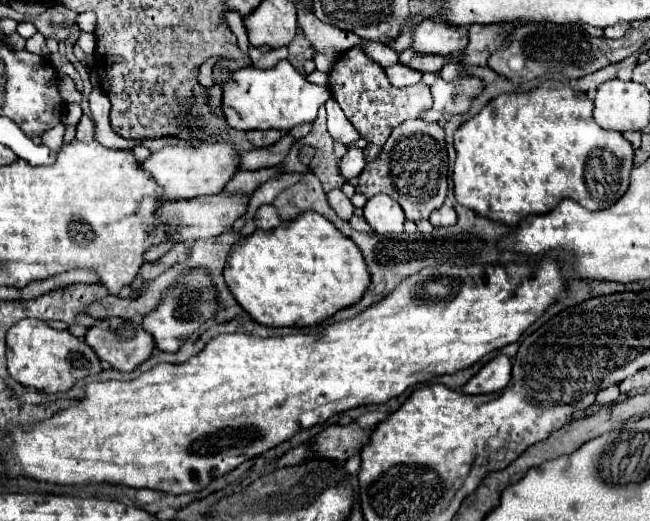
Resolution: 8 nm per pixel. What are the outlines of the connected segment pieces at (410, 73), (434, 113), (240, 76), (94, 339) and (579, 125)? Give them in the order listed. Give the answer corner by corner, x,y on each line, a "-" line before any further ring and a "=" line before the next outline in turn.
391,65
385,69
389,81
393,87
409,87
409,85
415,85
421,81
421,73
415,71
415,69
409,69
405,65
=
441,77
431,85
431,95
433,95
433,107
423,113
423,121
433,121
433,123
445,123
457,113
467,113
473,97
481,93
483,83
477,77
463,77
457,83
447,83
=
281,61
273,69
255,69
243,67
221,79
223,83
223,115
227,117
229,127
251,131
251,129
279,129
289,131
295,125
313,123
317,109
325,103
331,93
327,87
309,83
289,61
=
121,317
97,321
87,331
85,341
105,365
117,371
133,371
155,349
153,337
141,325
=
547,79
539,87
535,87
531,91
525,91
525,93
505,93
505,95
499,95
499,97
491,99
479,111
479,115
471,117
469,121
465,121
459,127
459,135
455,131
455,151
457,151
457,159
455,159
455,169
453,169
453,183
455,183
455,197
457,197
457,201
463,207
475,211
477,215
481,215
481,217
487,217
489,215
491,221
499,221
499,223
505,223
505,225
517,225
523,219
527,219
529,215
549,213
561,199
573,199
579,205
583,205
585,209
591,209
591,211
599,211
599,209
605,209
605,207
613,205
627,191
629,173
633,169
633,147
631,147
631,143
627,139
623,139
621,133
601,129
593,121
591,109
593,109
593,101
589,101
585,93
579,93
579,91
571,89
569,85
565,85
563,81
555,81
555,79

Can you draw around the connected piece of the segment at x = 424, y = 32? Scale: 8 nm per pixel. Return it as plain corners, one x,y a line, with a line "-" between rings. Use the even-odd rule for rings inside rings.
431,19
417,25
411,37
411,49
419,55
449,57
467,45
467,27
451,27

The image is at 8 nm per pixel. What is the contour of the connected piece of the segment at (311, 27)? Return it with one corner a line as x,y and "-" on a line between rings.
300,4
296,8
298,24
303,27
305,37
313,43
317,53
339,53
339,51
347,51
361,43
361,39
357,35
345,33
331,25
325,25
323,21
319,21
313,15
313,11
303,8

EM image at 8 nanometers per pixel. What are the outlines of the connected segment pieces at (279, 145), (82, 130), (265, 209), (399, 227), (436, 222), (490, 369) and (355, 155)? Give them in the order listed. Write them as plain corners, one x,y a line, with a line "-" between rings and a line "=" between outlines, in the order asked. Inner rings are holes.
283,135
271,147
253,149
249,153
243,153
241,161
239,161
239,169
241,171
257,171
257,169
265,169
265,167
275,167
285,159
291,145
293,145
293,139
289,135
=
87,115
81,117
81,121
77,125
77,137
75,139
77,141
93,141
95,139
95,125
=
261,205
257,209
255,217
257,217
257,227
259,229
275,229
275,227
279,227
283,223
279,213
277,213
277,209
273,205
=
375,195
367,201
365,209
365,219
371,225
375,233
401,233
403,231
403,209
397,205
395,199
389,195
=
445,203
441,209
437,209
435,213
431,213
429,221
431,221
431,225
433,225
433,227
447,227
447,225
455,225
457,215
455,215
453,205
=
497,355
491,359
483,369
471,377
463,391
469,395
479,395
479,393
497,393
505,389
505,385
511,379
511,359
507,355
=
349,147
347,153
343,155
341,163
339,163
339,169
341,169
341,175
349,181
353,177
357,177
365,167
365,153
363,149
357,149
357,147

